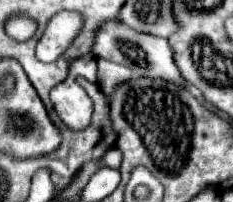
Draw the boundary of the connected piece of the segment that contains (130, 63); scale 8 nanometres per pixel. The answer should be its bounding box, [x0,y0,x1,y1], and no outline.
[93,21,185,87]

